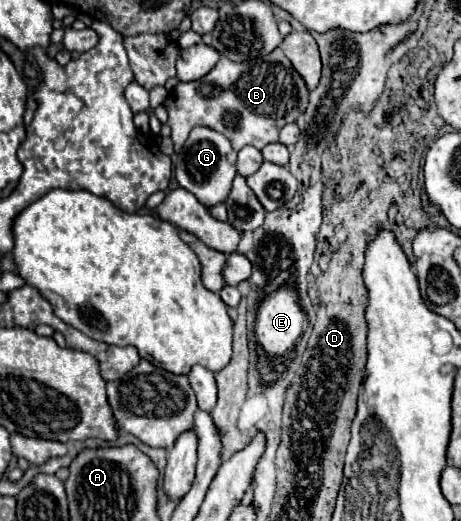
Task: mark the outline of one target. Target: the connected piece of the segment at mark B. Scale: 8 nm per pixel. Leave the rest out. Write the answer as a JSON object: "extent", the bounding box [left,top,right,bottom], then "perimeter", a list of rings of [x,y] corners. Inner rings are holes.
{"extent":[165,48,309,152],"perimeter":[[[281,48],[251,62],[231,62],[221,56],[217,66],[203,78],[193,82],[179,82],[165,100],[169,114],[167,124],[171,126],[171,138],[175,152],[179,152],[195,126],[207,126],[227,136],[235,150],[251,144],[265,148],[279,140],[279,130],[295,122],[297,116],[307,108],[309,90],[293,64],[287,60]]]}

